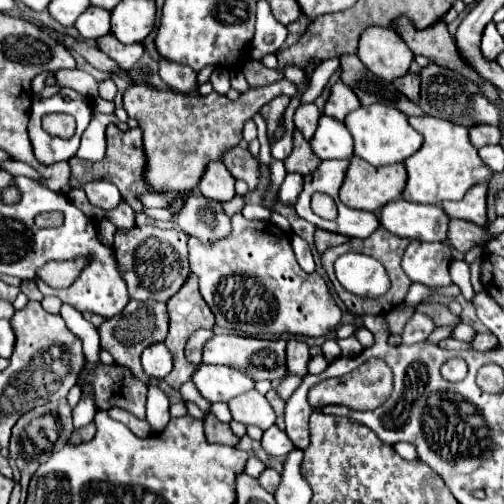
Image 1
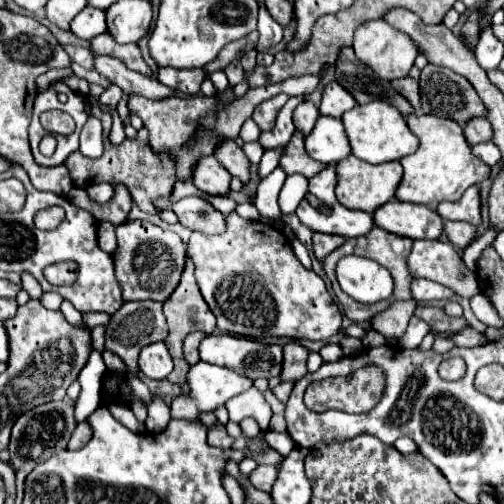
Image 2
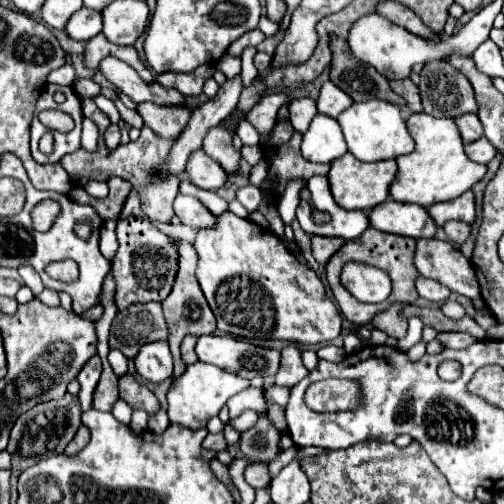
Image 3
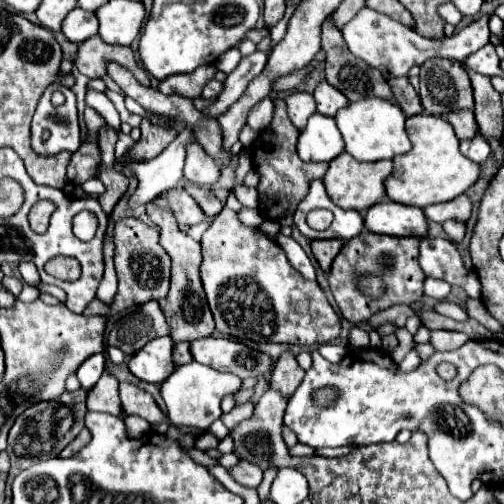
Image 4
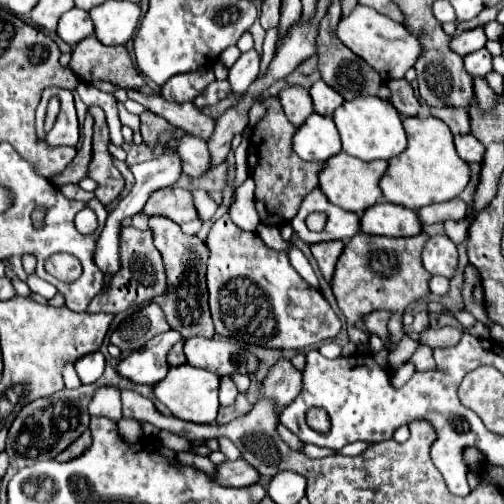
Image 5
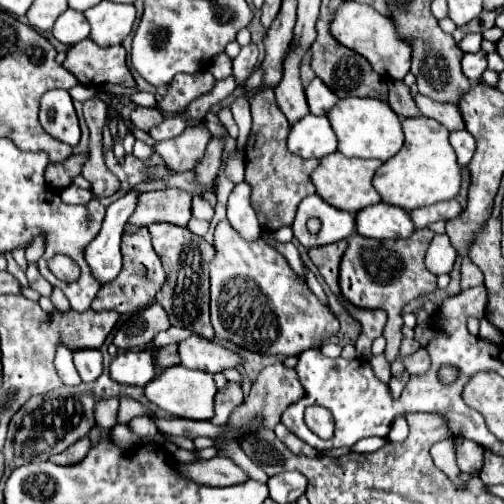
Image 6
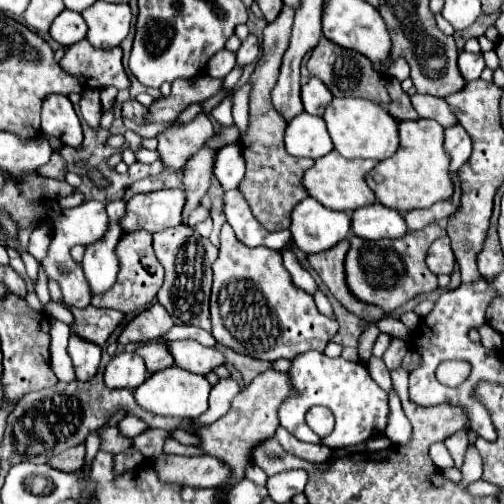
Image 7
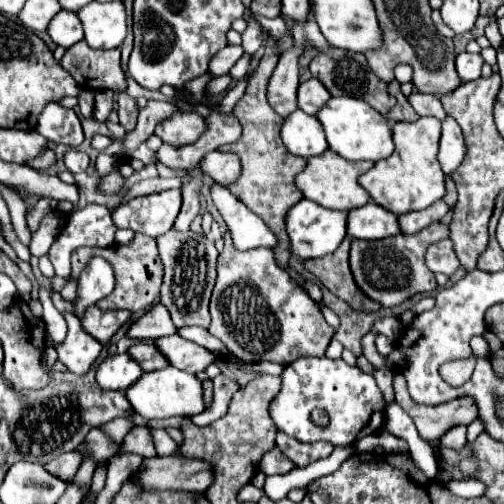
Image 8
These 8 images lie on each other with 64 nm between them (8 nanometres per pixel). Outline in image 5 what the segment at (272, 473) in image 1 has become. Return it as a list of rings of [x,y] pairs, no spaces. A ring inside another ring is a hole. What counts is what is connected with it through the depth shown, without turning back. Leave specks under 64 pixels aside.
[[[242,458],[234,460],[234,462],[224,462],[218,466],[218,474],[214,476],[214,480],[218,484],[226,484],[226,486],[252,486],[256,482],[260,482],[260,474],[254,466],[250,466],[248,462],[244,462]]]

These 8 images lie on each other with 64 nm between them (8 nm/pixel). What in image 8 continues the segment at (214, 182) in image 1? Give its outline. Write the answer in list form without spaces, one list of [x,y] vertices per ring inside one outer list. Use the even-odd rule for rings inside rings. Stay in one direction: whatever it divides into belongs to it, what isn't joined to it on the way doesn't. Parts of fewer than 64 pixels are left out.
[[[178,112],[176,116],[172,116],[172,120],[166,120],[156,126],[156,136],[164,144],[182,148],[194,144],[206,130],[206,118],[198,112]]]

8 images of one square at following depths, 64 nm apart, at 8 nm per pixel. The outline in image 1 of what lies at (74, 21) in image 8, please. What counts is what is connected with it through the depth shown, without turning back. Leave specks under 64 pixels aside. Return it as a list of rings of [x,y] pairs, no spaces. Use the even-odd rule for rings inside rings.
[[[90,6],[74,24],[82,38],[100,38],[110,32],[110,12],[104,8]]]

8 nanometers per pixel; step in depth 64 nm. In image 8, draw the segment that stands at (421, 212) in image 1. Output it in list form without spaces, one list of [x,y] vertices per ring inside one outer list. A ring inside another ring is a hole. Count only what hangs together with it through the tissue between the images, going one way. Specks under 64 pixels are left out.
[[[374,202],[348,212],[348,234],[360,240],[380,240],[400,234],[398,216]]]

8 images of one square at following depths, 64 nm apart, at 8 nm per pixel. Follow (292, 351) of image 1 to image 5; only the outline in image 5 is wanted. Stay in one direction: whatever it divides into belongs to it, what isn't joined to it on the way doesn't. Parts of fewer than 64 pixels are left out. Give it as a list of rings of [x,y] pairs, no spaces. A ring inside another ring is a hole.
[[[280,358],[262,382],[262,396],[274,398],[278,410],[286,408],[302,390],[302,372],[288,358]]]

